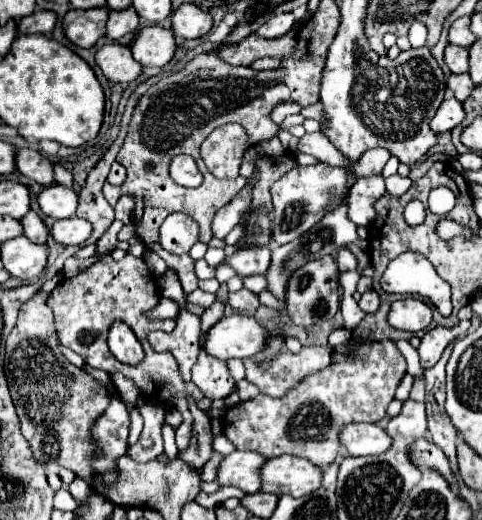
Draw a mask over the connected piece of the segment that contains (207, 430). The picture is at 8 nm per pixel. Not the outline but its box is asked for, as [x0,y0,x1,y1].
[178,398,212,468]

